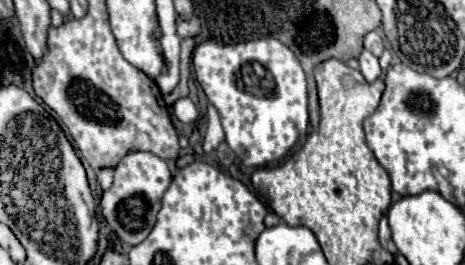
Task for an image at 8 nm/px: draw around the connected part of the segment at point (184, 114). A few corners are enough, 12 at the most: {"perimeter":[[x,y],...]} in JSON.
{"perimeter":[[184,97],[174,103],[174,115],[182,123],[198,117],[194,103]]}

